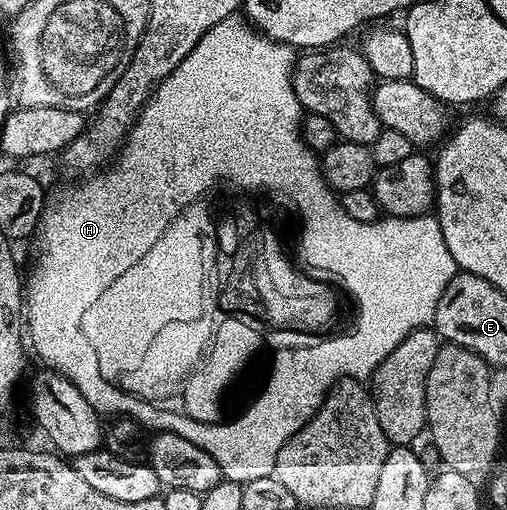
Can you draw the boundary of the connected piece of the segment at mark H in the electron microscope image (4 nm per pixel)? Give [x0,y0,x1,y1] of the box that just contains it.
[23,16,459,484]

